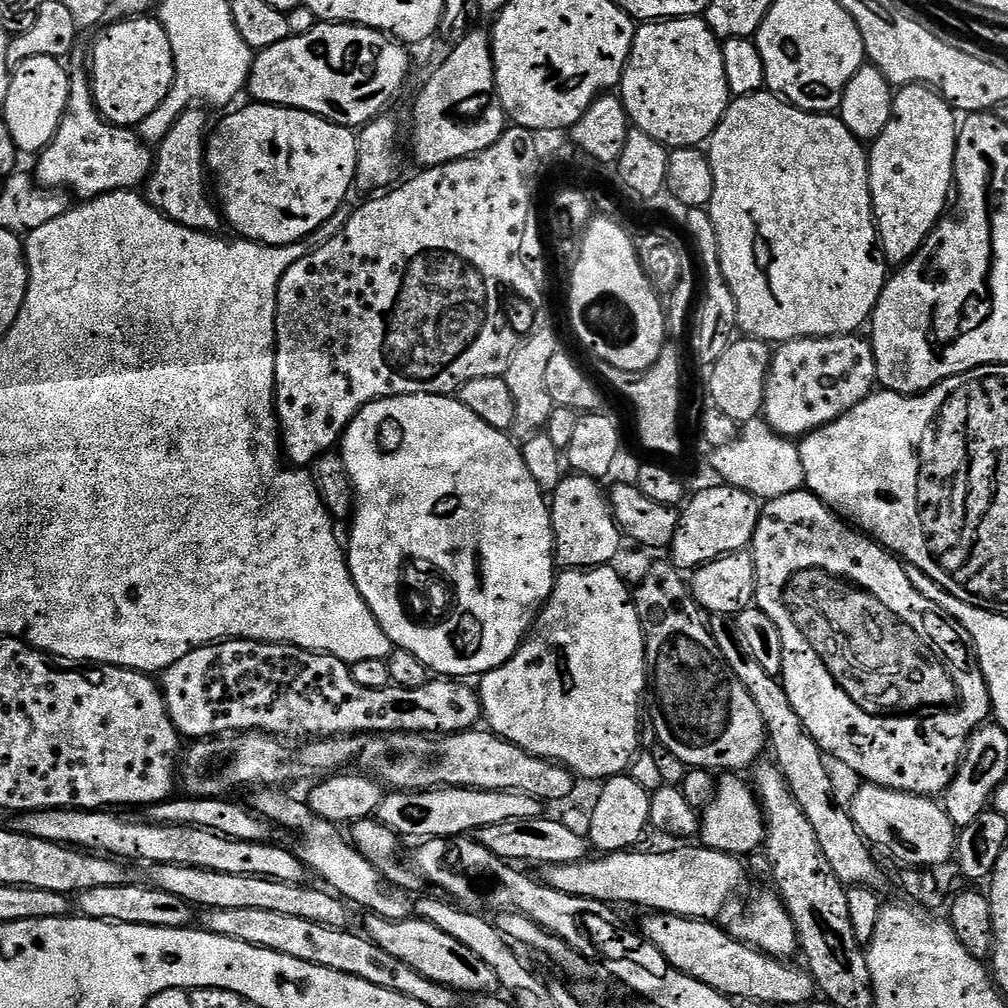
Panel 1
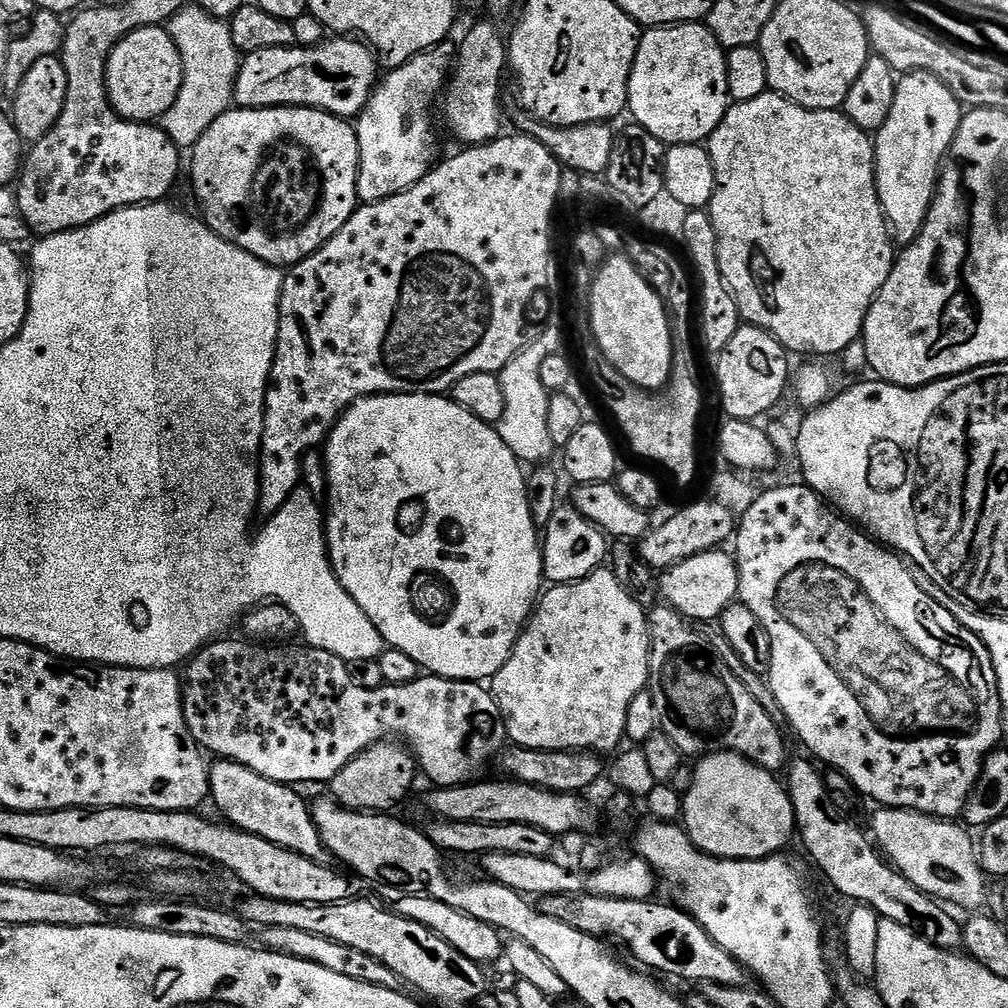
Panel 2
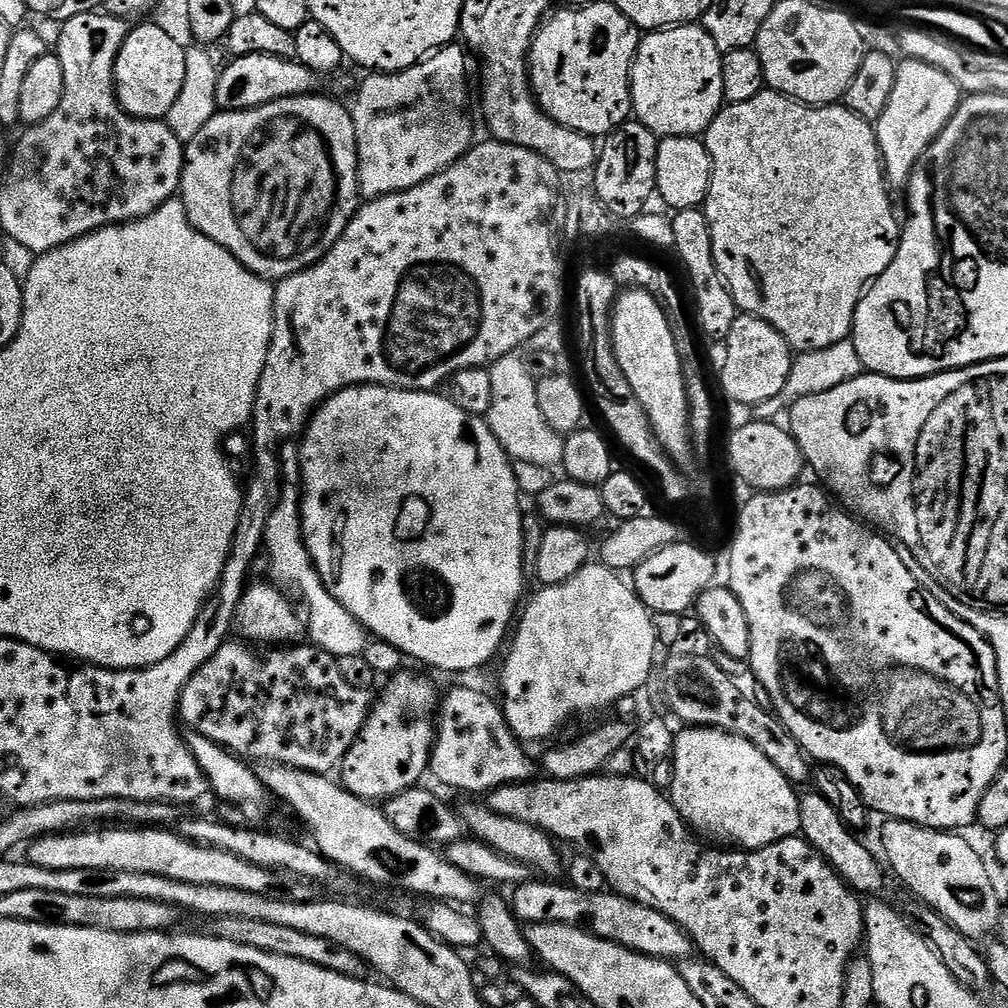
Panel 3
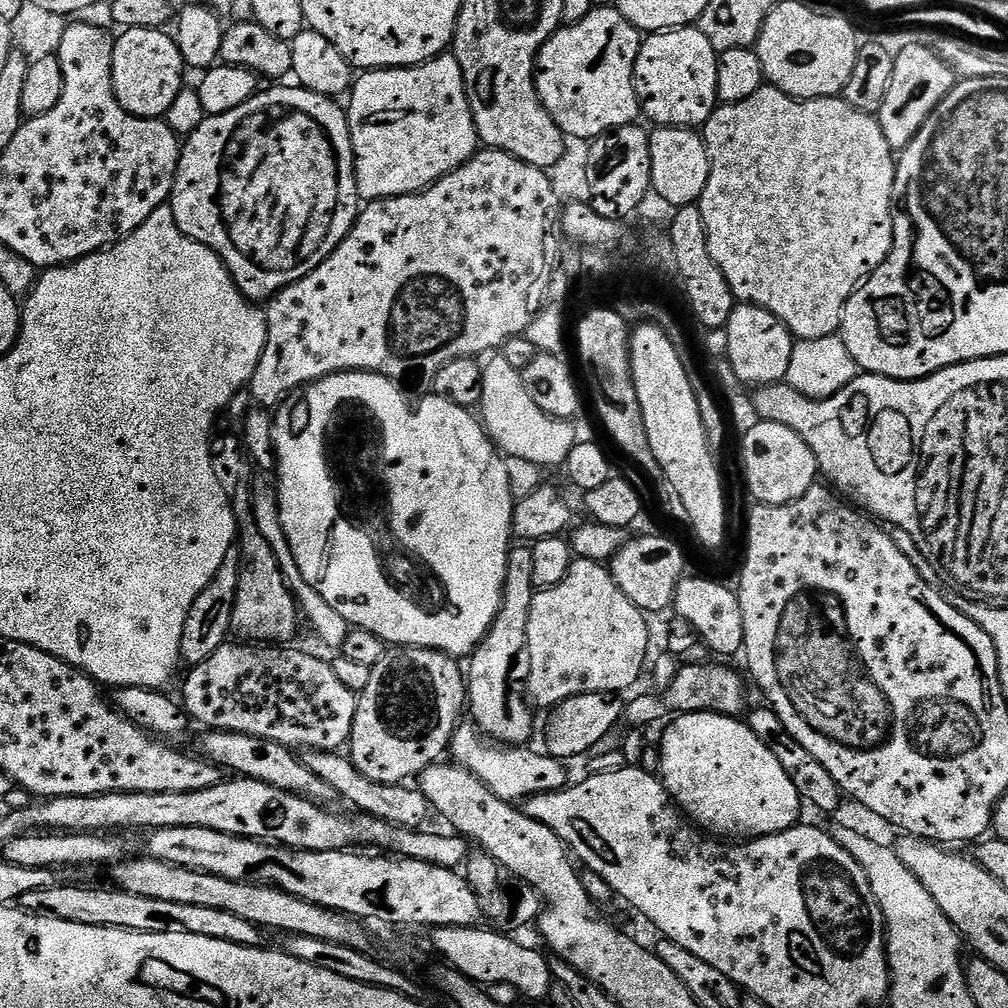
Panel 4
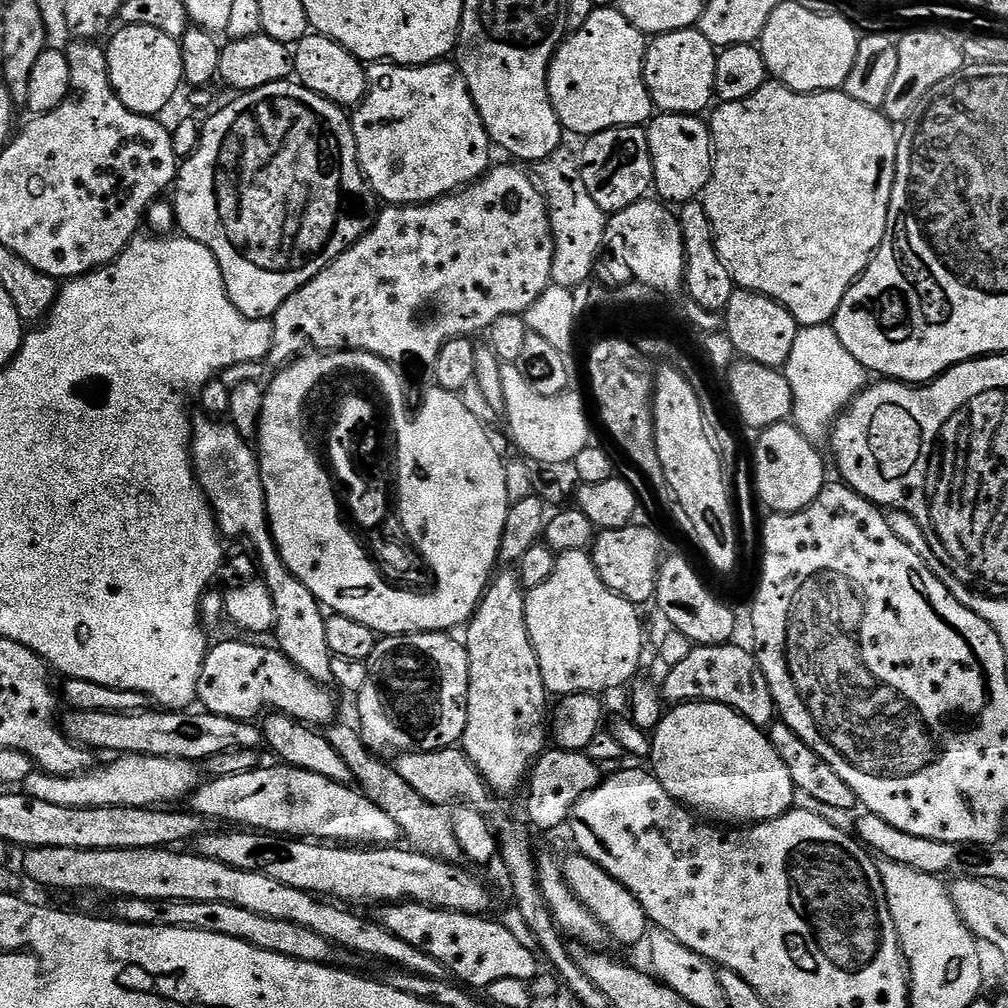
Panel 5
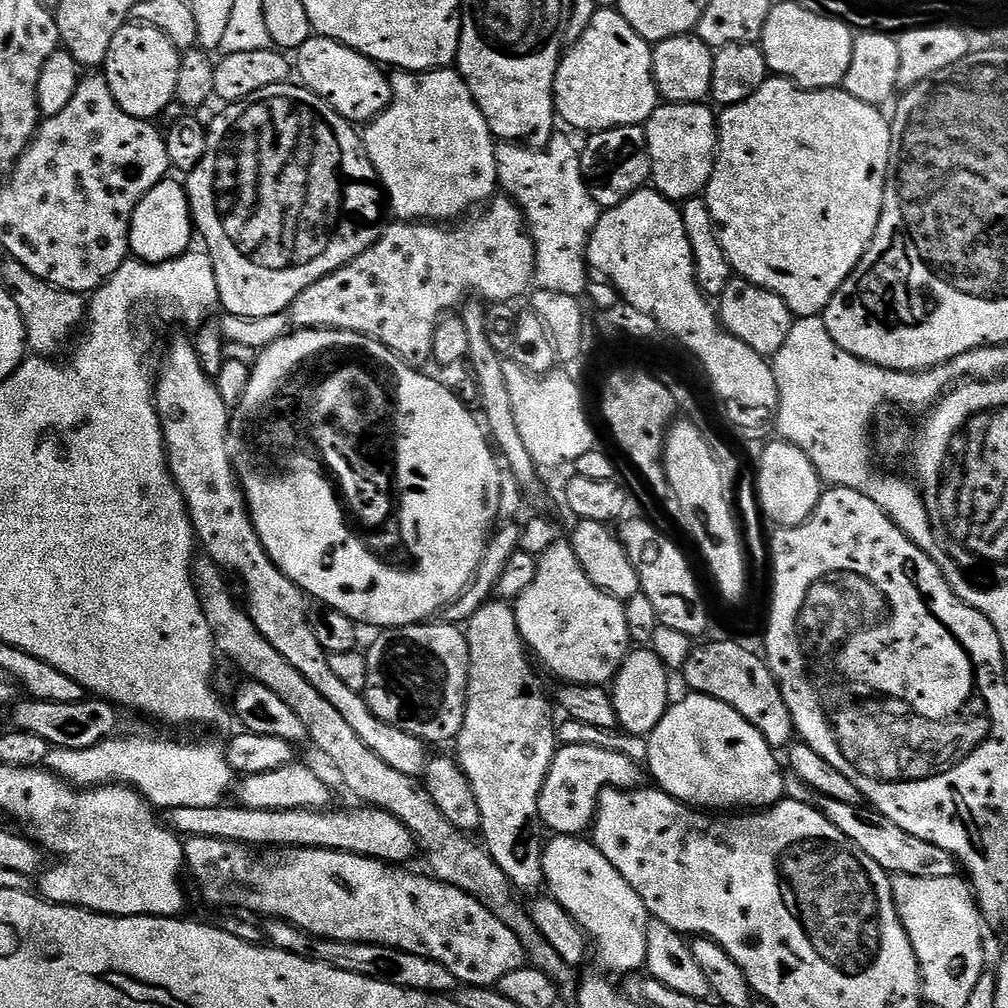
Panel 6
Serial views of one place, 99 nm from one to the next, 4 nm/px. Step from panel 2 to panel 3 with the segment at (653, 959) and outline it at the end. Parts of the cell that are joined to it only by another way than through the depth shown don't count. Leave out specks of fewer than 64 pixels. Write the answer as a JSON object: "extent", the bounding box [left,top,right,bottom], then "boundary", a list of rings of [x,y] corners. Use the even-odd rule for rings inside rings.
{"extent":[512,878,693,962],"boundary":[[[534,878],[515,887],[512,897],[513,912],[522,924],[569,924],[572,928],[583,928],[594,936],[626,946],[655,960],[679,962],[693,955],[692,939],[681,930],[666,914],[650,906],[642,906],[637,900],[617,896],[611,890],[587,892],[560,882]]]}

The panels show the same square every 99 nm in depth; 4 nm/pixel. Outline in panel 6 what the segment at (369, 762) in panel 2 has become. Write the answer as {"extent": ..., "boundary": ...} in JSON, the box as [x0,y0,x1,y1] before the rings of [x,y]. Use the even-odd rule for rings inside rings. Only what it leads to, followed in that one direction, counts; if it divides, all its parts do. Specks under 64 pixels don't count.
{"extent":[363,622,468,745],"boundary":[[[425,622],[423,624],[411,624],[405,628],[389,628],[381,631],[380,636],[372,644],[372,649],[367,649],[368,658],[368,689],[363,692],[363,697],[367,700],[370,710],[378,718],[382,718],[382,722],[386,722],[390,726],[398,726],[415,730],[416,737],[429,745],[444,744],[455,741],[456,735],[460,732],[460,727],[464,721],[464,711],[468,709],[468,638],[467,635],[457,625],[447,622]],[[424,720],[428,720],[428,724],[432,728],[420,728],[424,724]]]}

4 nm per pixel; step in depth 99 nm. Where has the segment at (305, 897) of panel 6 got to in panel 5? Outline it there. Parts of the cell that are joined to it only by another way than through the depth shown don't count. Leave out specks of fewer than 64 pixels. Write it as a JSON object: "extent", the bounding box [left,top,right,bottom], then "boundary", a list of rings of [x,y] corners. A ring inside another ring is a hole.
{"extent":[378,902,537,990],"boundary":[[[411,902],[389,904],[381,907],[379,912],[378,919],[390,934],[402,938],[402,942],[410,942],[410,946],[418,946],[418,950],[430,954],[430,958],[442,962],[442,966],[469,989],[487,990],[499,979],[531,982],[536,976],[537,953],[522,946],[499,919],[488,920],[487,915],[471,916],[465,912],[444,912],[440,908]]]}

